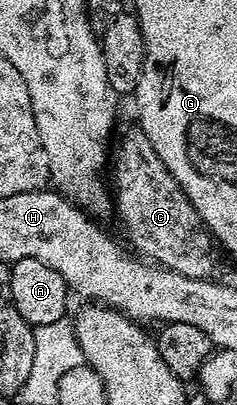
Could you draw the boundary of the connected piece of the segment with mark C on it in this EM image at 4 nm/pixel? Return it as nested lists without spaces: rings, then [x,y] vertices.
[[[133,127],[120,137],[121,134],[116,138],[115,148],[111,153],[111,166],[113,165],[111,189],[115,194],[115,209],[117,205],[117,213],[121,216],[122,223],[129,228],[130,239],[146,253],[144,256],[150,262],[175,271],[179,275],[212,278],[218,268],[217,257],[213,254],[215,242],[213,234],[201,221],[199,211],[191,207],[187,195],[179,187],[179,183],[175,183],[171,171],[167,171],[167,167],[163,165],[163,159],[155,155],[155,147],[151,147],[151,139],[147,139],[147,135],[140,127]]]

